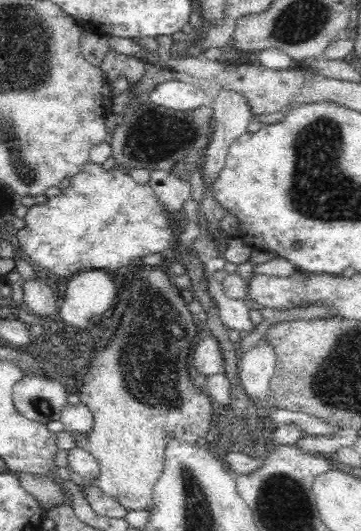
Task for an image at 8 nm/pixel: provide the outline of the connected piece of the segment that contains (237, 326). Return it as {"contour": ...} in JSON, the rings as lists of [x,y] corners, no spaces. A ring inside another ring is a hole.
{"contour":[[[207,274],[206,279],[208,279],[209,294],[217,304],[217,308],[219,308],[220,318],[231,333],[238,335],[254,331],[253,321],[249,317],[248,302],[227,297],[221,290],[222,285],[211,275]]]}

